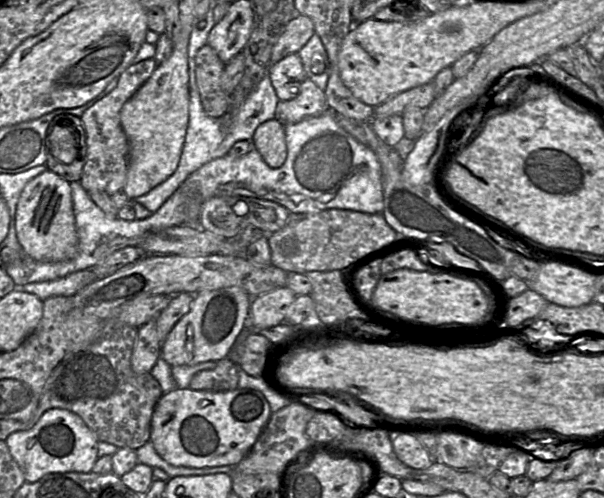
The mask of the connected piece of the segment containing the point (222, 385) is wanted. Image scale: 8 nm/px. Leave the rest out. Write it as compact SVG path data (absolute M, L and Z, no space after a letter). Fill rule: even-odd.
M228 357L217 362L213 370L195 374L189 388L195 391L232 391L238 389L237 365Z

